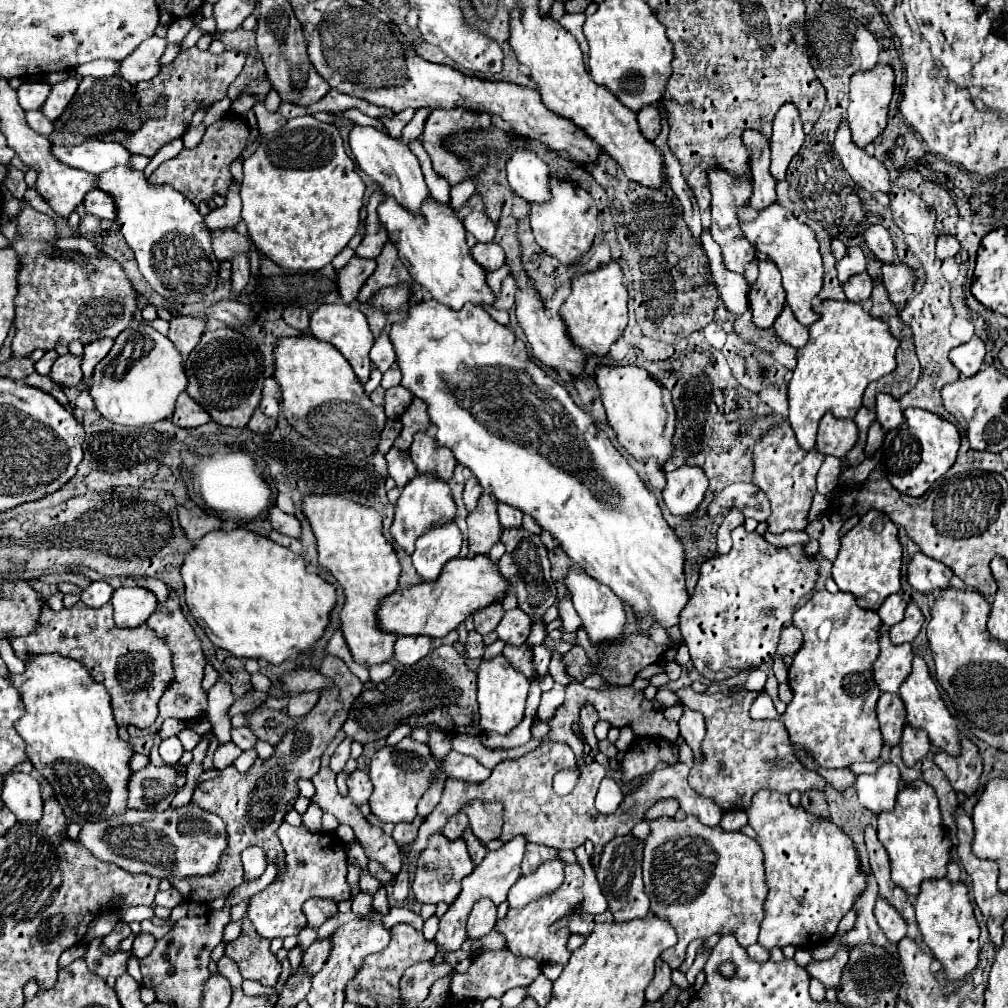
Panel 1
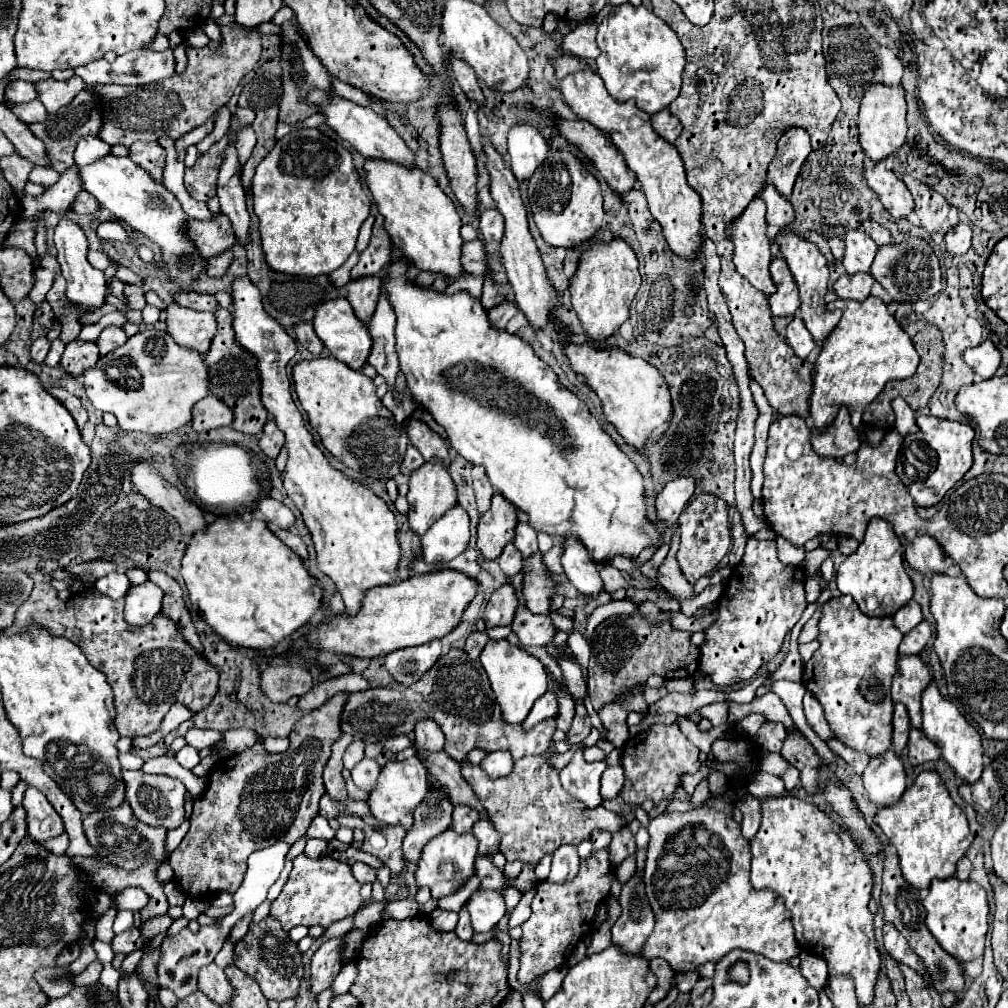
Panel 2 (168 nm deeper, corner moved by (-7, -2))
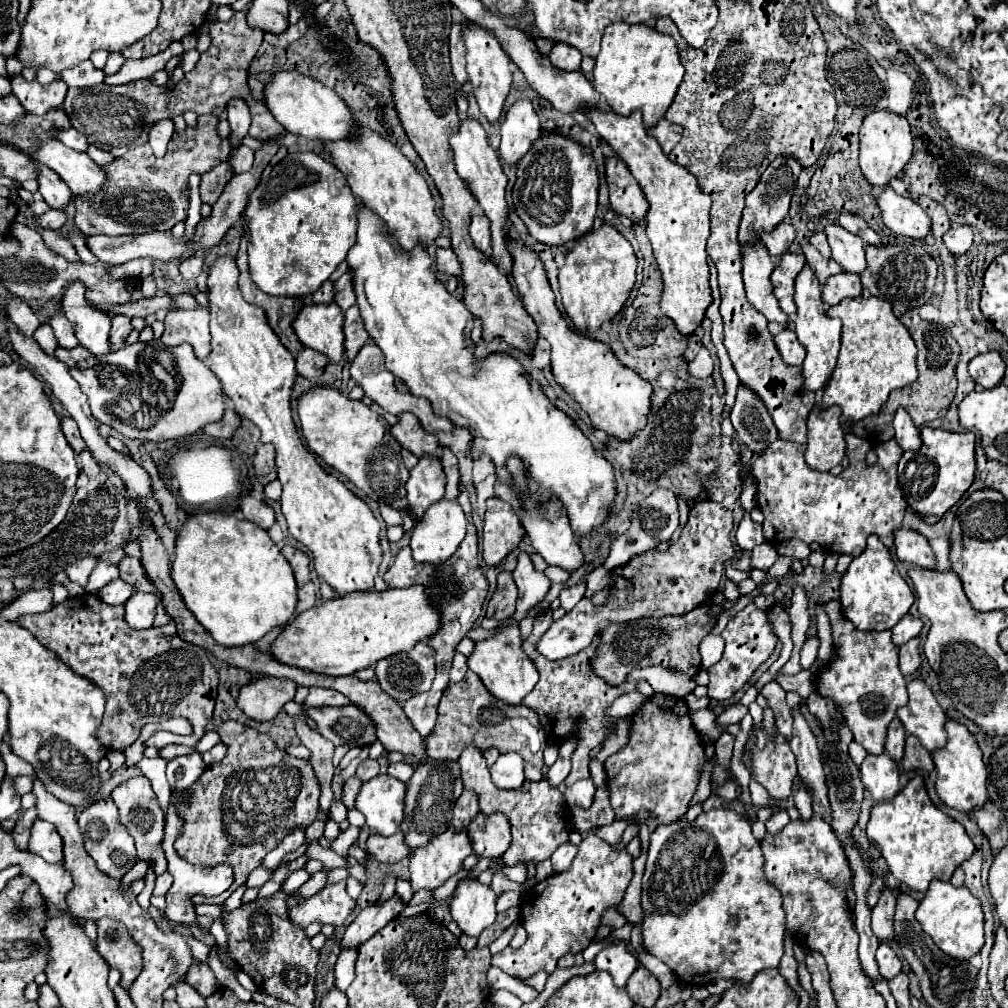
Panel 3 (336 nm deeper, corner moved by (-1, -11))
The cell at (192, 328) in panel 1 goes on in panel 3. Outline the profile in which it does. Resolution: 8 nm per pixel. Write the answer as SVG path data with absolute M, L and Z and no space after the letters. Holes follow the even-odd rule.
M197 306L193 310L171 310L165 318L165 332L161 336L165 346L191 344L195 356L205 360L211 352L211 334L209 334L209 310Z

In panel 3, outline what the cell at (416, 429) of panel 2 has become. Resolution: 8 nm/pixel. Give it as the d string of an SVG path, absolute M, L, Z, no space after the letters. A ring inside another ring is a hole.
M403 412L401 416L397 416L399 422L391 426L391 436L409 452L413 452L417 458L429 454L429 456L439 456L441 448L437 442L437 436L425 432L421 428L421 422L417 420L417 416L413 416L411 412Z

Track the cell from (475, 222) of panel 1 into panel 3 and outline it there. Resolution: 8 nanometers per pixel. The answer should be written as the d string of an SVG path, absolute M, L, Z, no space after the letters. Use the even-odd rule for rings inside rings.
M473 214L471 218L471 224L469 224L469 234L471 234L471 240L473 244L485 252L489 246L491 246L491 232L489 232L489 220L485 216L479 216L479 214Z

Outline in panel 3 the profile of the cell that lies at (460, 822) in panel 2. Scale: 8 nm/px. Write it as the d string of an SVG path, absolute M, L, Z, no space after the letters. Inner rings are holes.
M463 790L463 794L459 796L455 810L453 810L453 826L457 830L467 828L469 822L475 818L475 814L479 812L479 802L477 802L477 794L473 790Z

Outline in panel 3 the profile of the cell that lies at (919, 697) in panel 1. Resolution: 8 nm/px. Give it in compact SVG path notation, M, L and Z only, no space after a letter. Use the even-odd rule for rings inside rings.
M949 720L947 722L947 746L933 752L933 762L937 768L937 794L941 802L949 808L955 808L963 814L971 814L975 808L985 806L987 802L987 768L981 760L981 748L977 746L975 736L959 722Z

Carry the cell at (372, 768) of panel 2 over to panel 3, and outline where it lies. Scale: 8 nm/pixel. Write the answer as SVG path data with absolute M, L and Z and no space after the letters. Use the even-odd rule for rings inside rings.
M373 758L363 760L363 762L359 764L359 768L357 768L357 776L359 776L363 782L367 782L367 780L375 778L377 774L379 774L379 762L377 762L377 760L373 760Z

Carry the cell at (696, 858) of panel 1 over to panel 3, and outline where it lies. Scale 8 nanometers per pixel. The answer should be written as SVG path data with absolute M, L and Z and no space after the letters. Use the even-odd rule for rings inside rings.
M723 806L699 814L693 824L673 822L667 826L657 826L657 830L651 834L647 866L645 866L645 874L643 874L643 910L645 910L645 920L641 926L643 944L645 944L647 952L657 956L661 962L665 962L681 982L685 982L689 986L705 986L719 978L731 978L731 980L741 980L741 982L749 984L757 972L779 966L779 960L783 956L785 912L781 908L781 894L777 890L773 890L771 884L765 880L763 856L761 856L761 848L757 844L759 842L751 834L751 824L747 822L747 818L733 812L731 808L723 808Z

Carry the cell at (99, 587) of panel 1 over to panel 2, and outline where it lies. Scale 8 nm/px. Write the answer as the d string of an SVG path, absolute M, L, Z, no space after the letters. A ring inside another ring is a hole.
M115 571L115 573L109 573L109 575L101 577L101 579L95 583L95 587L97 587L97 591L99 591L101 595L109 595L109 599L121 599L121 597L125 597L125 593L129 591L131 583L129 583L129 579L127 579L125 573Z

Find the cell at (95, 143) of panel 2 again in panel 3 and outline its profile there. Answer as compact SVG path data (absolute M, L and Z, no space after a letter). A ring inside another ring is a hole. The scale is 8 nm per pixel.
M69 128L69 130L61 130L59 134L57 134L57 138L65 144L65 146L69 146L69 148L73 148L73 150L79 150L79 152L85 152L87 150L87 140L85 140L85 136L81 136L75 128Z

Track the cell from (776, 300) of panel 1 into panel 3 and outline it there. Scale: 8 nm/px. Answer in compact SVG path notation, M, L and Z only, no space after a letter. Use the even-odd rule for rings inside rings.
M787 252L781 262L777 264L777 268L771 274L771 282L775 286L775 296L781 304L781 310L789 316L795 314L795 302L793 302L793 294L795 294L795 278L801 272L801 268L807 264L805 256Z

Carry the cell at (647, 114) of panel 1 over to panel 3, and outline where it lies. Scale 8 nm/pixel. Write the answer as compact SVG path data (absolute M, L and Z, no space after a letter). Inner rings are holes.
M661 118L653 128L649 128L649 136L657 138L665 154L669 154L675 148L675 144L681 140L681 132L683 128L679 124L669 122L667 118Z

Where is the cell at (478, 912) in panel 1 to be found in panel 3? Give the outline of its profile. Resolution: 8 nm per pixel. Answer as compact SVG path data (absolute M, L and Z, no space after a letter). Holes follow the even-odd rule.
M473 878L461 880L457 884L449 908L463 934L479 936L487 926L495 922L495 898L497 896L489 886Z

